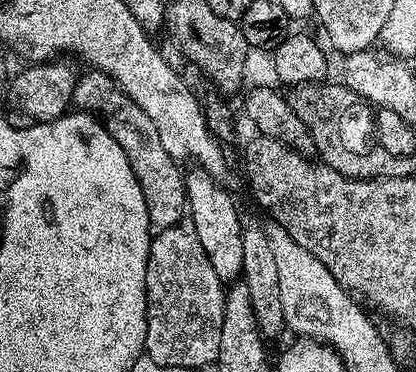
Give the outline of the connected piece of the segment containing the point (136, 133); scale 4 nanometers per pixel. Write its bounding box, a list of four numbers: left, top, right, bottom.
[71,68,188,231]

